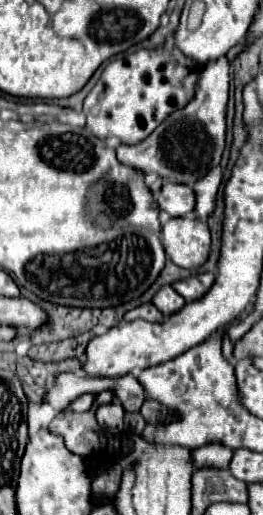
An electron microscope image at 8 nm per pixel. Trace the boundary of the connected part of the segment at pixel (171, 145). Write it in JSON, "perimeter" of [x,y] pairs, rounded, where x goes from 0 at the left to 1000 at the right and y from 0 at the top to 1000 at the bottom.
{"perimeter":[[[859,107],[798,118],[760,150],[745,188],[692,212],[608,239],[570,266],[517,282],[456,282],[441,289],[449,313],[532,328],[540,336],[601,336],[616,348],[730,359],[745,348],[783,340],[798,324],[837,317],[859,262],[859,200],[867,200],[867,157],[875,157],[875,115]]]}

